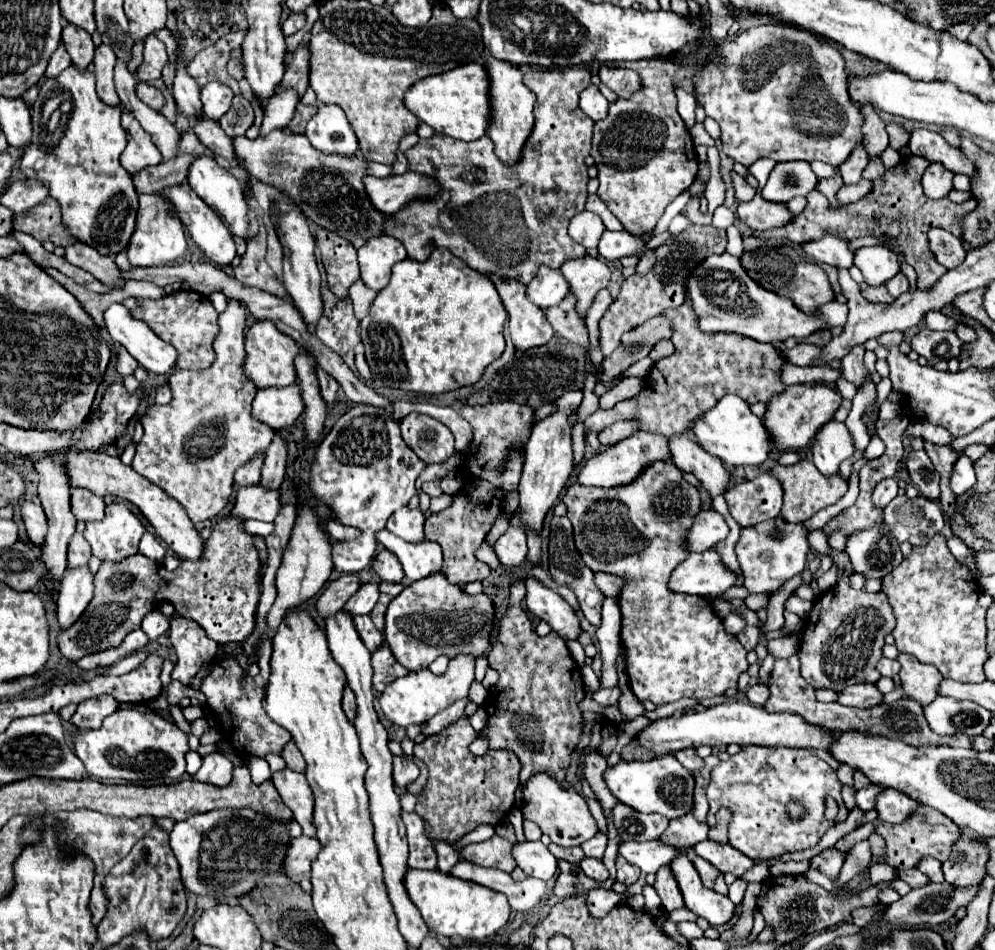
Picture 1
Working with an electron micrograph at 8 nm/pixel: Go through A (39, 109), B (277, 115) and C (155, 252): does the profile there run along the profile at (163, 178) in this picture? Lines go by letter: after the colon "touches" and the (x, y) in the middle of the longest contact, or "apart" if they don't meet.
A: touches (133, 185)
B: apart
C: touches (149, 193)

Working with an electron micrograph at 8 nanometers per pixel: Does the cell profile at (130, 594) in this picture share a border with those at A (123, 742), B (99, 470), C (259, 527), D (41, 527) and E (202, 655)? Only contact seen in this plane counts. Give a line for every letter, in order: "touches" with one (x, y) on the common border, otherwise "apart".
A: apart
B: touches (200, 557)
C: touches (244, 529)
D: apart
E: touches (202, 628)

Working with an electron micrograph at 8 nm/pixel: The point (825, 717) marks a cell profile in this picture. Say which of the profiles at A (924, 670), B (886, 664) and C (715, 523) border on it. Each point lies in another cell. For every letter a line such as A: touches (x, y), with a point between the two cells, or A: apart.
A: touches (914, 700)
B: apart
C: apart

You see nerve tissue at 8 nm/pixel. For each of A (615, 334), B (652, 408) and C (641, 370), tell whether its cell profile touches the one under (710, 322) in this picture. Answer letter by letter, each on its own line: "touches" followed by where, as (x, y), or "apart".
A: touches (695, 266)
B: touches (724, 331)
C: apart

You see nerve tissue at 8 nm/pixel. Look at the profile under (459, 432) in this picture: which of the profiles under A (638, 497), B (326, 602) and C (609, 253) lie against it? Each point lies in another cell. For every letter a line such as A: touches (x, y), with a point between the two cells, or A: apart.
A: apart
B: touches (348, 572)
C: apart

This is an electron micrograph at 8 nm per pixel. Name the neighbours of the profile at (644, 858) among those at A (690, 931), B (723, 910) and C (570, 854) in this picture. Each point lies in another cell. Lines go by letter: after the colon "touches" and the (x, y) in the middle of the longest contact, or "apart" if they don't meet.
A: apart
B: touches (674, 857)
C: apart

